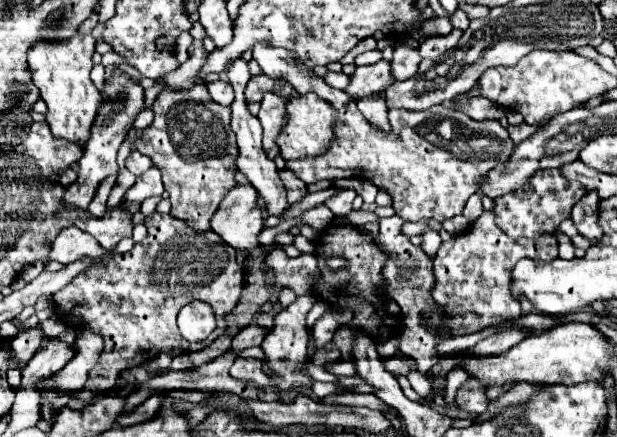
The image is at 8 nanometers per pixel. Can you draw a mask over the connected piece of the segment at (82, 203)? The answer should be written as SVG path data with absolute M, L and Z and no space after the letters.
M112 75L108 81L104 81L104 99L100 101L98 115L94 119L94 125L90 129L90 139L84 147L84 157L78 161L78 179L68 185L64 197L68 205L78 205L80 209L86 209L98 189L98 185L118 173L116 165L116 153L120 143L124 141L128 129L132 127L136 115L144 109L144 89L138 81L130 79L128 75Z

